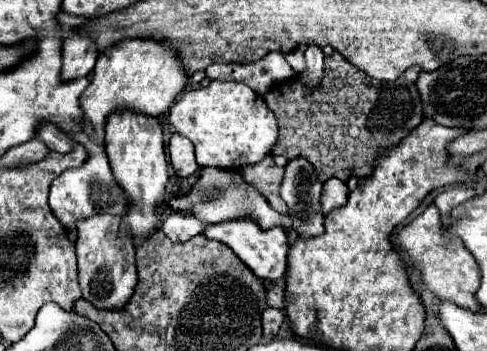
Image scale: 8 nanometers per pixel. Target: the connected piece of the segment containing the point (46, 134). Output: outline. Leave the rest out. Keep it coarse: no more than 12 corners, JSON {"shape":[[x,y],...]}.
{"shape":[[40,123],[36,137],[58,153],[72,149],[70,139],[52,123]]}

